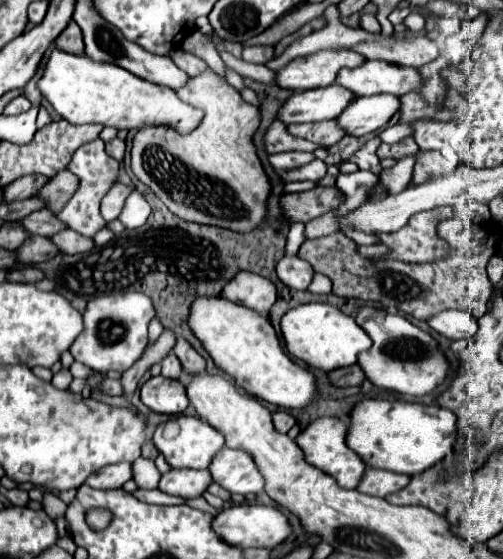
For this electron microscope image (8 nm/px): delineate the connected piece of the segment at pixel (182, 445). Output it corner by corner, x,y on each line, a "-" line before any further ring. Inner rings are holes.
185,415
171,417
169,421
157,425
157,429
153,433
153,443
173,469
179,469
179,467
207,469
213,455
225,445
223,435
219,431
215,431
207,421
203,421
199,417
185,417

